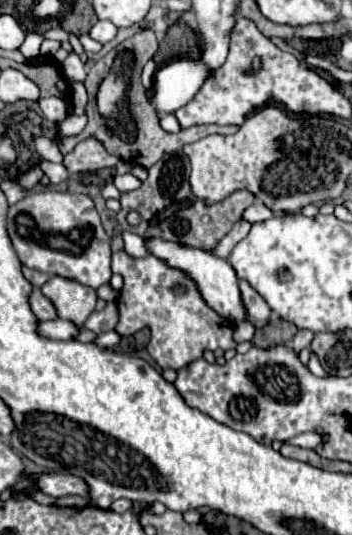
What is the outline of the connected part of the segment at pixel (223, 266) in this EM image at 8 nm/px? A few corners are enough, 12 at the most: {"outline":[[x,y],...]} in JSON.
{"outline":[[160,238],[150,254],[186,272],[232,324],[248,320],[228,260]]}

